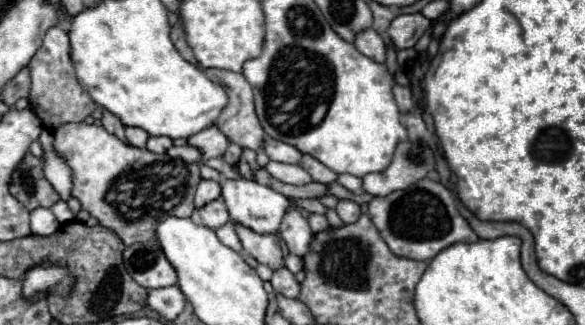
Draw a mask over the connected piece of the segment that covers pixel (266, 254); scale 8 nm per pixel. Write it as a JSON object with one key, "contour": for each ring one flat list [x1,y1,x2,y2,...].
{"contour":[[234,223,234,231,240,237,240,243,248,255,252,255,258,263,264,263,272,269,280,269,284,265,278,237,274,233,256,233,240,223]]}

